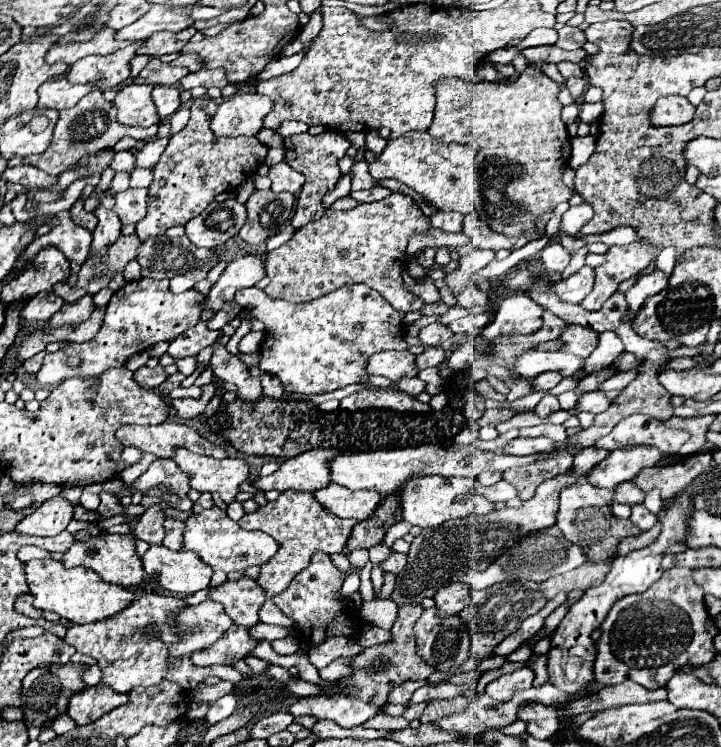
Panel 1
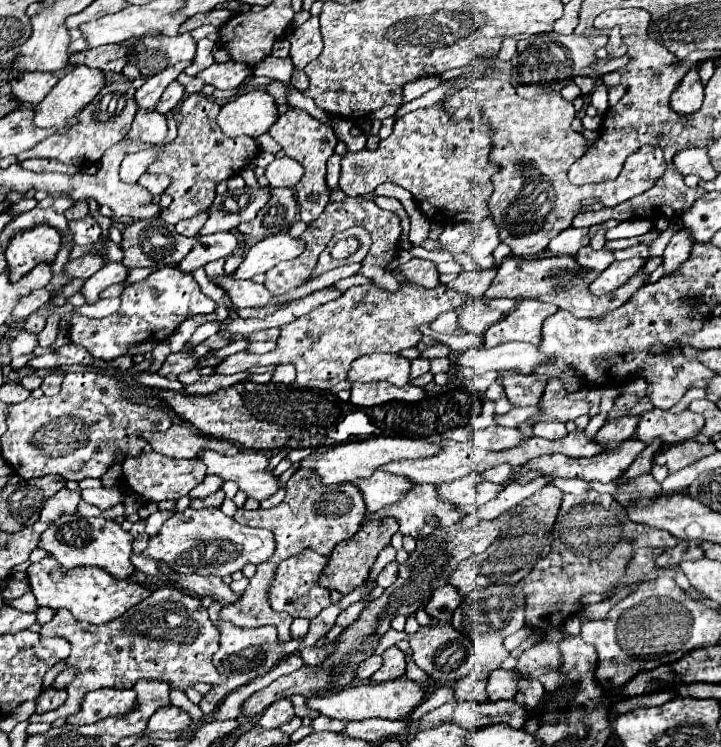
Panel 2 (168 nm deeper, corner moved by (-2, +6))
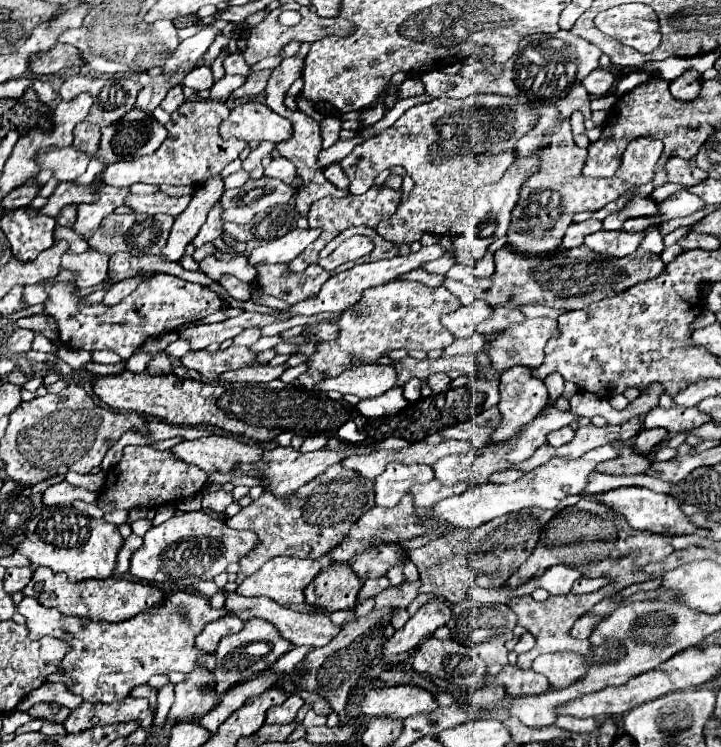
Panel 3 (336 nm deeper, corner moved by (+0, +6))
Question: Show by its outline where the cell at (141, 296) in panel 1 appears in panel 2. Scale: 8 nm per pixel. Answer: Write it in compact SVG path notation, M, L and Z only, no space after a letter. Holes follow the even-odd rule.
M163 267L153 271L147 279L127 285L121 293L121 307L117 313L103 319L89 319L81 315L73 315L69 325L71 343L85 347L93 357L113 359L125 355L129 347L143 341L163 341L173 335L173 331L191 315L197 313L213 313L215 301L201 293L197 281L181 273L177 267Z

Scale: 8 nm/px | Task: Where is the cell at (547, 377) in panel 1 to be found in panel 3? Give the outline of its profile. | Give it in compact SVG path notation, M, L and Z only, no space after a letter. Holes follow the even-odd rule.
M513 367L513 369L503 371L499 389L501 389L501 401L499 401L501 423L493 431L487 447L507 443L511 437L515 437L515 433L519 433L519 429L523 429L523 425L527 425L527 421L533 421L545 409L545 405L549 401L545 383L535 379L535 377L531 377L531 369L525 369L525 367Z

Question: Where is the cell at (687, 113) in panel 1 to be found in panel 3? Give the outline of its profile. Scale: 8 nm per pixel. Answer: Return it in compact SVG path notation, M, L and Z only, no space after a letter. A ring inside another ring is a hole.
M685 71L681 77L669 81L669 91L675 99L693 101L701 89L701 75L697 71Z

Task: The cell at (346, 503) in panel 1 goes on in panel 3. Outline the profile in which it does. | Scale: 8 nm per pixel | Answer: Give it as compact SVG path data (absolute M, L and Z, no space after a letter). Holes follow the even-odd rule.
M391 463L379 477L375 477L375 503L381 507L393 507L403 495L407 495L409 487L429 483L431 479L433 469L429 465Z

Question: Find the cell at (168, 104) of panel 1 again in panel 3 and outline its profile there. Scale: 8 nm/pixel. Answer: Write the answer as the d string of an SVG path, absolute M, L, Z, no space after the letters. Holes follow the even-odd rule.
M177 85L177 87L173 87L173 89L167 93L167 97L163 99L161 107L163 107L167 113L173 113L173 111L179 109L179 105L183 105L183 101L185 101L185 97L183 97L183 87Z

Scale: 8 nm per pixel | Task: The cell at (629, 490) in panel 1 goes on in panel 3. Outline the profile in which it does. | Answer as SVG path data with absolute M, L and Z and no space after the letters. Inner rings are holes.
M643 429L637 437L635 437L635 449L639 453L647 453L649 449L653 449L655 445L659 445L663 439L667 437L667 429Z

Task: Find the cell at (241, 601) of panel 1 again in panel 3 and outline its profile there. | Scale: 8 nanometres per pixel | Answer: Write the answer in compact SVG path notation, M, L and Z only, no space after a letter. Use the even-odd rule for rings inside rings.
M275 557L269 563L265 563L257 573L253 573L251 577L247 577L237 589L235 593L243 595L243 597L269 597L275 603L287 607L287 609L295 609L295 611L303 611L303 613L313 613L315 607L305 603L305 587L321 573L321 563L319 561L311 561L311 559L295 559L295 557Z

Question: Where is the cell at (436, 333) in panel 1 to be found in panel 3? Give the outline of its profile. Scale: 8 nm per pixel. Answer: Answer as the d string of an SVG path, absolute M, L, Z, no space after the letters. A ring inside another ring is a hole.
M475 299L473 305L469 307L461 307L459 311L455 313L449 313L441 319L441 323L457 337L457 339L463 339L467 335L471 335L473 331L477 331L477 325L481 321L485 321L487 317L491 317L493 313L493 307L487 305L485 301L481 299Z

